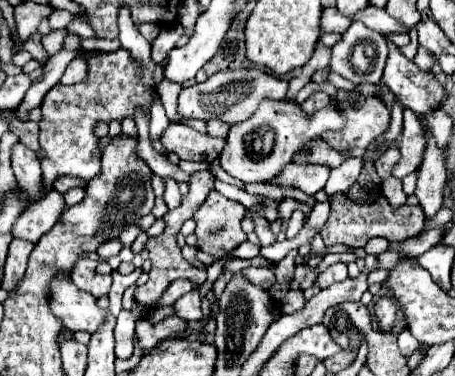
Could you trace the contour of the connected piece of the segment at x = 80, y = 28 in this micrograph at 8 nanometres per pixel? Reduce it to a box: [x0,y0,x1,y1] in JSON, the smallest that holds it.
[68,16,92,38]

